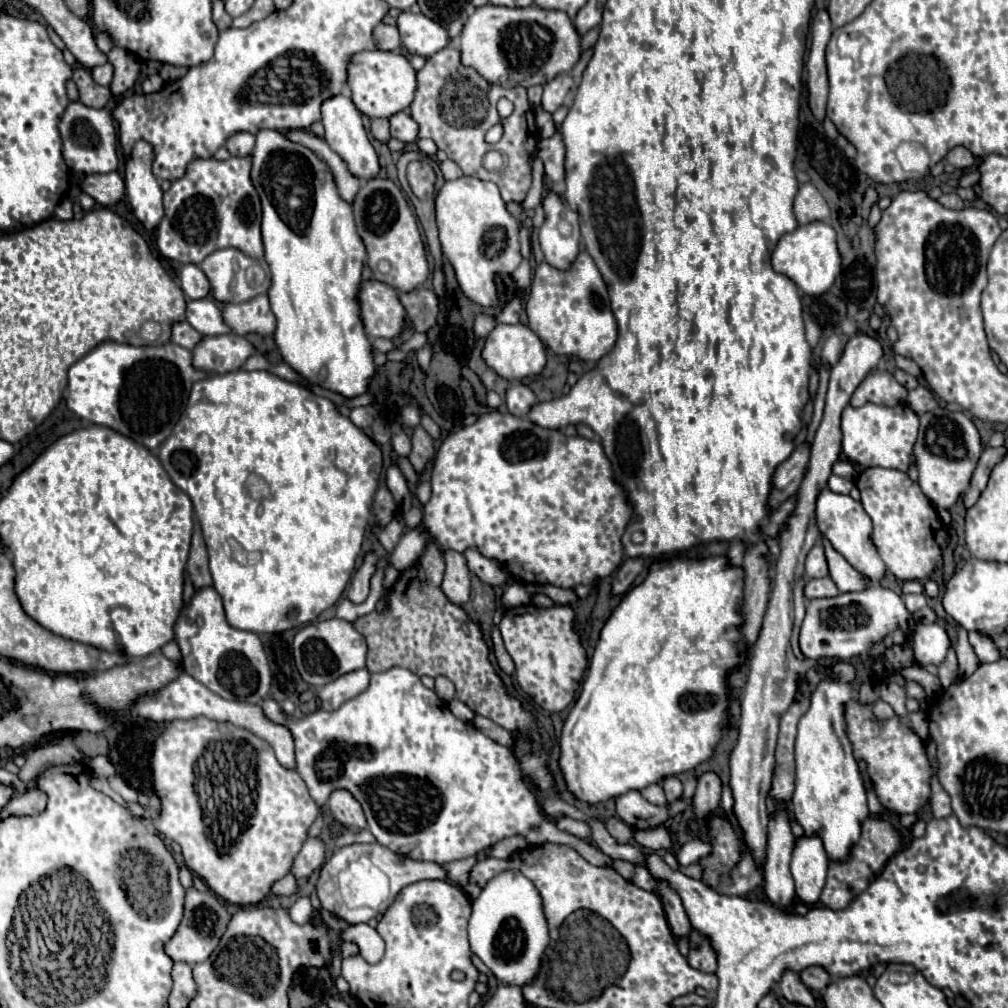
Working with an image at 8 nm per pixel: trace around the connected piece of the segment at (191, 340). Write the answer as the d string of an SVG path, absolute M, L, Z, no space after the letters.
M179 322L179 324L173 326L173 338L171 338L171 342L179 344L183 348L193 350L201 342L201 338L203 336L191 324L187 324L187 322Z

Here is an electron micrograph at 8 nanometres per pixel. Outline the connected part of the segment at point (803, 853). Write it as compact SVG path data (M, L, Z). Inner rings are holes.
M803 836L797 840L791 860L791 874L795 880L797 900L803 904L817 904L827 876L827 854L817 836Z

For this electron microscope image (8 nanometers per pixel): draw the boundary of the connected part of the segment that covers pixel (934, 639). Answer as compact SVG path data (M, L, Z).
M917 622L911 636L909 636L909 646L915 654L917 664L921 664L921 666L927 666L927 664L939 666L947 658L951 638L935 622L931 622L931 624Z

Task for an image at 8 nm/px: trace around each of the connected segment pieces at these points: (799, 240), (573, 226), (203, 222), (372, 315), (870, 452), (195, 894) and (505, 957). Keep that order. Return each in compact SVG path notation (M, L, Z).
M813 222L805 226L797 226L793 232L785 234L773 250L771 256L773 270L789 276L805 294L821 296L825 294L835 278L841 273L841 258L837 252L837 234L833 226L825 222Z
M555 192L543 198L545 222L539 228L539 244L545 260L561 270L567 270L579 252L579 220Z
M251 156L229 160L193 160L185 176L175 180L163 196L165 216L157 226L157 250L181 264L199 264L219 248L239 248L247 256L263 258L261 202L251 182Z
M367 280L361 284L359 300L363 326L371 338L393 340L403 332L405 308L395 288L377 280Z
M901 402L899 406L883 406L883 404L865 404L861 408L847 406L841 416L843 430L843 454L861 468L893 468L907 472L911 464L915 464L913 444L917 442L919 418L917 414Z
M195 888L187 890L185 896L185 916L183 922L179 924L175 936L165 944L165 952L175 960L175 962L187 962L187 964L199 964L205 962L211 952L217 948L225 928L229 922L229 912L225 908L223 902L219 902L219 898L207 890L207 892L199 892Z
M505 870L485 884L479 898L473 900L469 944L473 954L487 964L499 982L523 986L533 980L539 970L541 956L549 944L549 930L543 916L541 896L531 880L517 870Z

